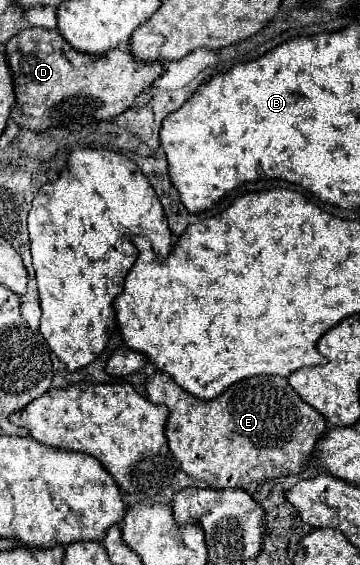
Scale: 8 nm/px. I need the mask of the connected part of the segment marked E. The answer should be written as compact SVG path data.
M156 371L146 379L148 399L152 403L164 403L170 409L170 417L166 423L166 437L170 451L180 461L182 471L186 471L194 479L202 479L216 489L224 487L240 487L250 489L252 485L278 479L284 475L296 475L310 467L316 457L316 445L326 435L326 419L322 413L312 409L300 395L290 387L286 377L250 377L234 383L220 397L212 401L202 401L192 393L186 393L168 373Z

